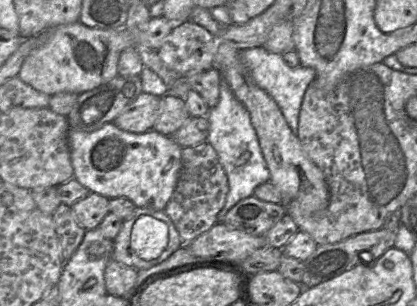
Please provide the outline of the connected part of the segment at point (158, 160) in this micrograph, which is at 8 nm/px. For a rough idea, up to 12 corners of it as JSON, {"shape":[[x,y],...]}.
{"shape":[[110,122],[69,129],[74,178],[165,209],[182,147]]}

